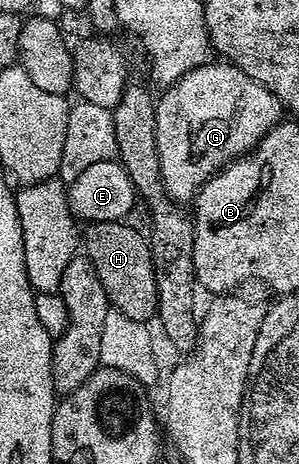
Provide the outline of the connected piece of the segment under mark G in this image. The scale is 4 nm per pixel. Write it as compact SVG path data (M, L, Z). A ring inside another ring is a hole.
M211 60L203 66L192 68L182 78L165 87L157 99L156 112L156 152L160 160L162 189L169 198L179 204L193 203L198 197L198 189L213 174L224 169L229 162L240 158L254 149L256 144L273 126L283 121L282 101L267 86L252 80L244 71L225 60Z

